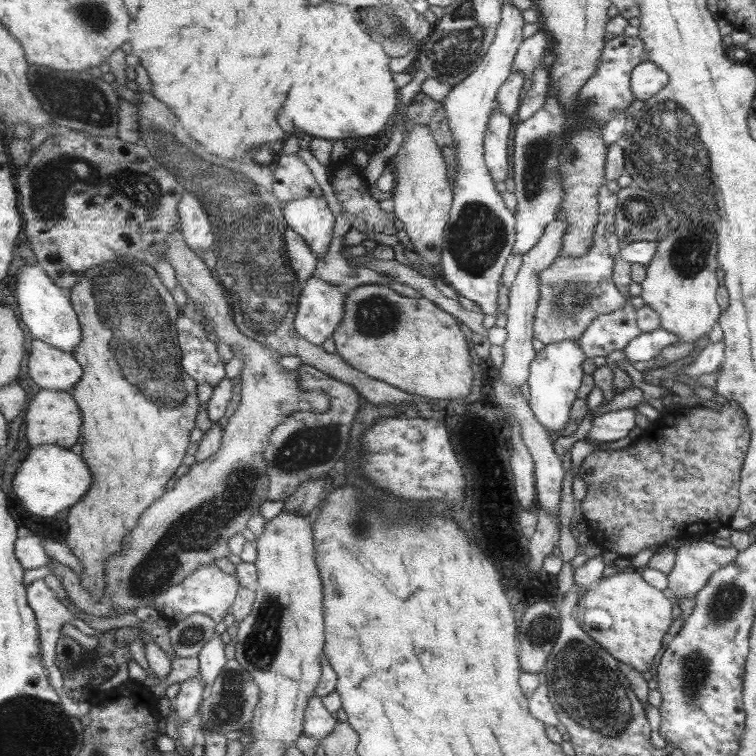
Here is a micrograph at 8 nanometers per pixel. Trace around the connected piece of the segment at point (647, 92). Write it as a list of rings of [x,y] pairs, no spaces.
[[[643,61],[631,73],[630,88],[634,91],[635,100],[644,102],[665,87],[668,80],[666,71],[659,70],[655,63]]]

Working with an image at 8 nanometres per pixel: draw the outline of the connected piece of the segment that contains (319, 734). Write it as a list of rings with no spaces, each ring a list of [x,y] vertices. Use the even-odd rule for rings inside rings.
[[[315,692],[307,700],[307,708],[304,715],[303,735],[311,738],[313,741],[321,741],[329,735],[337,724],[334,714],[330,713],[323,704],[321,697]]]

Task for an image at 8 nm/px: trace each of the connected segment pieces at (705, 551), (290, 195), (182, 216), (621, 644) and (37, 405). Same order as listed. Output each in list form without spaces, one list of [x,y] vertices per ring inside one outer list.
[[[695,541],[676,549],[673,568],[666,574],[668,588],[678,600],[694,600],[711,574],[729,565],[737,556],[734,547],[721,547],[712,542]]]
[[[276,153],[272,163],[274,170],[274,194],[279,201],[292,201],[303,197],[317,195],[321,190],[315,183],[311,172],[297,153]]]
[[[183,190],[178,202],[179,227],[186,246],[201,255],[214,245],[215,227],[204,210],[204,204],[193,194]]]
[[[630,568],[601,577],[595,590],[586,590],[579,598],[574,618],[582,630],[614,659],[644,673],[661,648],[661,640],[671,624],[671,602],[643,581],[640,570]]]
[[[40,389],[30,400],[26,412],[25,436],[30,448],[33,449],[43,444],[59,445],[71,449],[79,442],[83,425],[82,410],[72,393],[63,390]]]

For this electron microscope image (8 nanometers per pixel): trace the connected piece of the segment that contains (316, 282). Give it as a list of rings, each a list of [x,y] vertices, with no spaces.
[[[311,275],[304,282],[301,290],[301,298],[298,302],[298,313],[294,316],[294,329],[298,331],[307,342],[321,347],[325,338],[329,338],[331,333],[340,324],[343,318],[343,305],[345,305],[346,294],[341,293],[338,286],[329,283]]]

